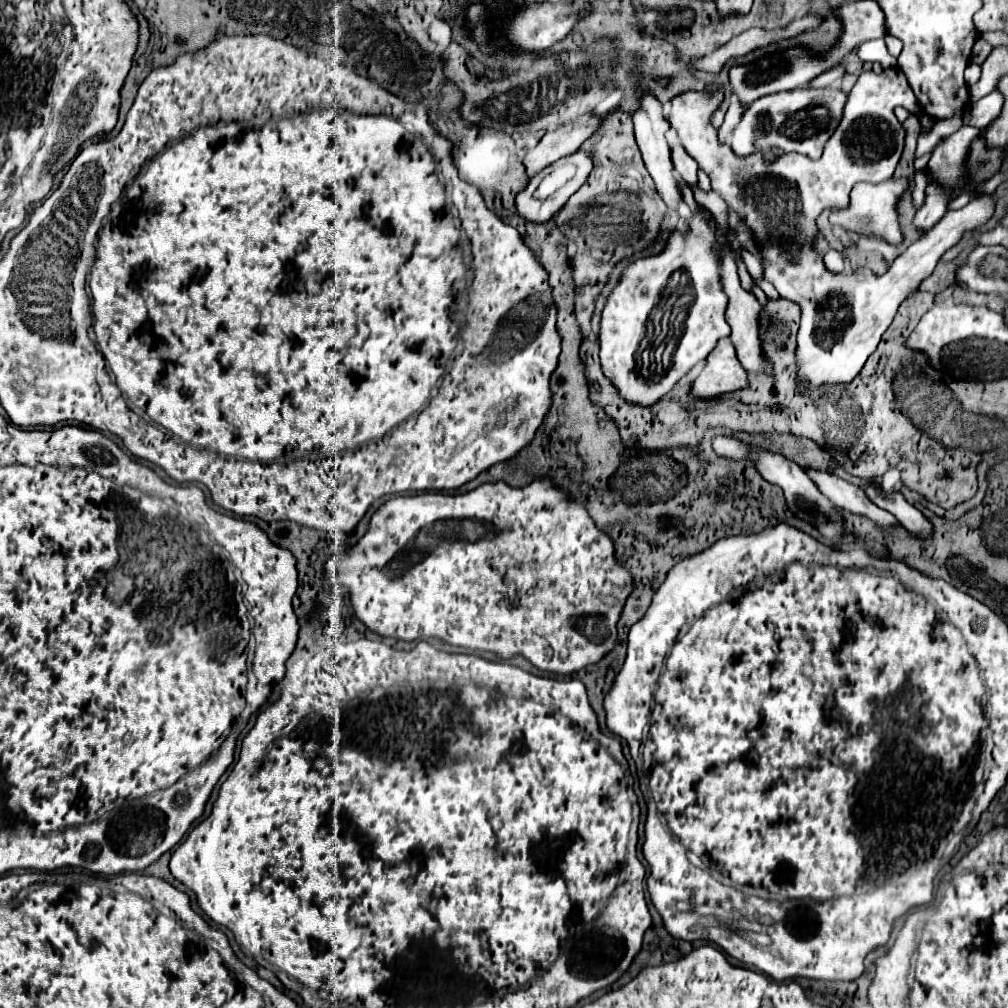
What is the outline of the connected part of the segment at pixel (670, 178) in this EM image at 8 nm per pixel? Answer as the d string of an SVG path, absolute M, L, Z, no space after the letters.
M646 95L642 99L642 107L634 113L634 129L636 129L636 143L638 143L638 147L642 151L642 157L644 157L644 165L648 169L648 173L652 175L658 193L662 195L664 203L670 209L678 209L678 205L682 201L682 191L680 191L678 179L674 175L674 165L672 165L672 159L670 159L672 151L670 151L670 145L666 143L666 135L664 135L670 129L670 123L668 123L668 119L664 119L662 103L658 99L654 99L652 95Z

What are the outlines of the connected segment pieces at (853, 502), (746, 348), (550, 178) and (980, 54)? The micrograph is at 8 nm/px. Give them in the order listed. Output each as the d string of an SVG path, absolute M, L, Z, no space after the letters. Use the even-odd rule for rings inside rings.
M802 467L802 469L806 475L810 475L810 479L816 483L816 487L822 491L822 495L828 497L834 505L838 505L850 513L864 515L864 517L872 519L874 523L878 523L882 529L892 529L894 525L898 525L894 515L876 507L866 495L862 495L860 487L846 483L844 479L828 473L828 471L820 471L816 467Z
M720 255L720 279L722 279L722 291L728 295L728 305L726 305L726 323L730 325L732 333L730 333L730 341L736 349L736 357L742 363L742 367L746 371L770 371L770 363L762 357L762 345L758 339L758 317L760 317L760 303L758 299L742 289L740 279L738 279L738 271L736 265L732 261L732 257L728 255Z
M578 149L576 153L572 153L564 159L558 159L550 167L542 169L536 177L532 177L526 191L522 191L522 195L518 195L518 199L516 199L518 213L522 215L522 219L532 219L532 221L544 223L546 219L556 215L562 209L562 205L568 201L568 197L574 195L586 183L592 169L594 169L592 153L584 151L584 149Z
M978 39L978 43L974 45L974 55L972 55L972 63L984 63L984 59L990 53L990 45L982 39Z

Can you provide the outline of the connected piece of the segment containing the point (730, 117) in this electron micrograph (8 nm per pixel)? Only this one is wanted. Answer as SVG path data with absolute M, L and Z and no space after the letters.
M732 101L732 103L730 103L730 109L728 109L728 113L726 113L726 121L724 121L722 129L718 131L718 137L720 137L722 143L724 143L726 135L736 127L736 123L742 119L742 115L744 115L744 111L746 111L748 107L750 107L748 103L740 103L740 101Z

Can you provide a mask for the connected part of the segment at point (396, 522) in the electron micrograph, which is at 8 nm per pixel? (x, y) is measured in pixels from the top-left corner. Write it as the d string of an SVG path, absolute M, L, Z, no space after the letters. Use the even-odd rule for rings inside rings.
M538 479L526 487L510 487L504 481L484 483L478 489L462 495L444 495L444 493L422 493L412 497L394 497L380 505L374 515L370 517L366 535L350 547L346 553L330 557L324 565L326 569L326 589L330 595L340 595L342 587L350 595L350 605L354 609L354 617L362 621L370 631L382 635L382 637L394 637L402 641L418 641L418 639L438 639L442 643L464 647L470 651L490 651L496 653L500 659L508 661L516 655L522 655L528 659L534 667L540 671L550 671L558 675L570 675L574 671L580 671L588 665L598 663L602 657L606 657L616 647L616 623L622 615L624 603L628 595L634 589L632 573L616 559L614 555L614 541L608 533L596 527L592 521L588 509L580 501L572 501L562 487L556 487L550 479ZM520 593L518 607L508 607L508 595Z

